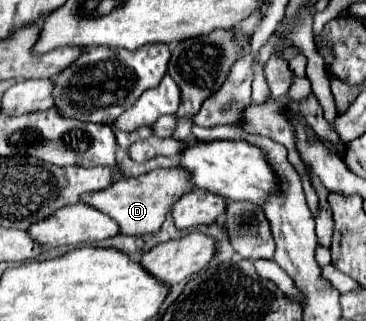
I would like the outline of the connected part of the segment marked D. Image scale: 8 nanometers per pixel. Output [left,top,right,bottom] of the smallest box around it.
[81,168,193,236]

